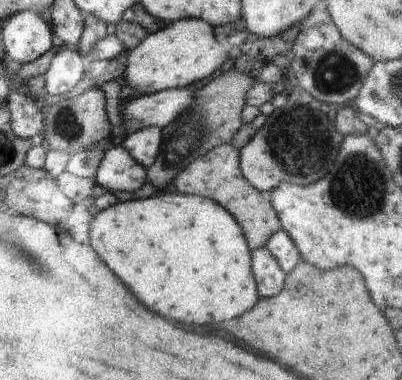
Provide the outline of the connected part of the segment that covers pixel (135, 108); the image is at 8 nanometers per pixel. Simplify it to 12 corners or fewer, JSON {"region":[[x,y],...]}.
{"region":[[195,89],[124,101],[125,128],[166,126],[193,104]]}

